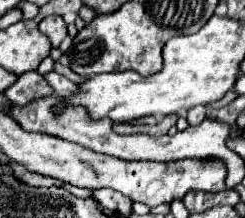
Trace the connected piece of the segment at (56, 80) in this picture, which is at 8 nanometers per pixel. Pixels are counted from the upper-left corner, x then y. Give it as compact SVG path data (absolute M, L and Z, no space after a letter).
M55 71L49 73L49 75L45 75L45 79L47 79L49 85L55 89L53 95L57 95L57 97L69 97L69 95L77 93L77 85L75 85L73 81L69 81L67 77L55 73Z

